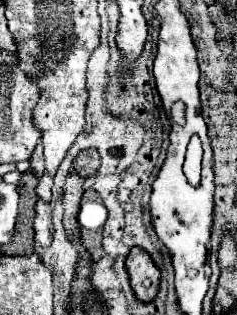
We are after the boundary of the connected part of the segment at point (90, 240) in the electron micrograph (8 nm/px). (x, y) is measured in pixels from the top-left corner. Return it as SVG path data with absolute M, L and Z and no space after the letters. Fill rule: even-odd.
M81 234L81 244L93 256L93 260L99 260L103 256L101 236L97 236L97 234Z

